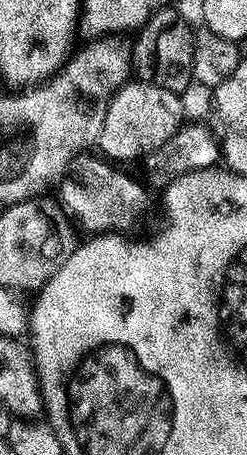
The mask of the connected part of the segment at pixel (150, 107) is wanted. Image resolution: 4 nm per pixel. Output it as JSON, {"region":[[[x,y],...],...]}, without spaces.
{"region":[[[130,79],[123,85],[114,97],[107,103],[107,111],[104,115],[104,127],[101,128],[97,148],[102,148],[101,156],[114,163],[120,161],[134,161],[145,158],[147,153],[154,152],[160,147],[160,143],[168,143],[172,135],[181,129],[184,124],[182,116],[182,98],[179,94],[168,91],[164,87],[156,87],[150,81]]]}

